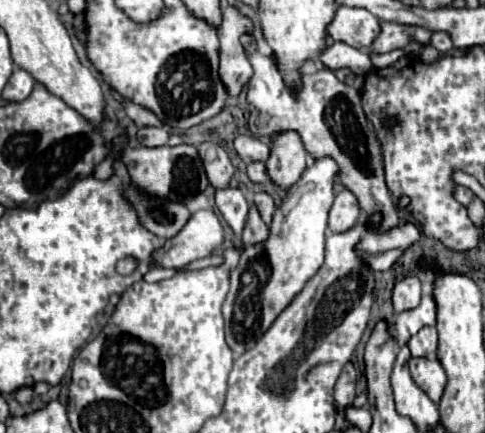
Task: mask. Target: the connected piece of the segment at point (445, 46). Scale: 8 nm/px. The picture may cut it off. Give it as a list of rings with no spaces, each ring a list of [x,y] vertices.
[[[433,33],[433,35],[431,35],[429,45],[433,45],[441,55],[445,55],[445,53],[449,53],[449,51],[453,49],[451,39],[449,39],[449,35],[447,35],[447,33]]]

